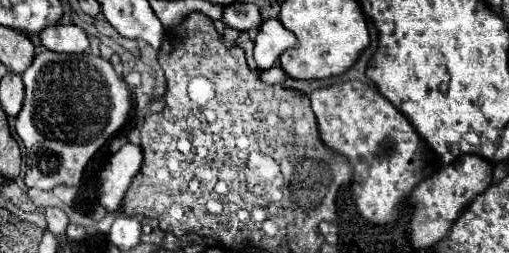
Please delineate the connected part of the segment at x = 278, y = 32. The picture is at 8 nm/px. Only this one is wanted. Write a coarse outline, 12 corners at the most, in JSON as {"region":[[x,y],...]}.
{"region":[[266,19],[254,41],[254,59],[270,69],[296,45],[278,19]]}

